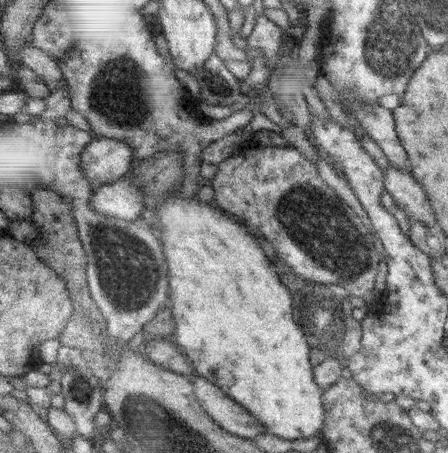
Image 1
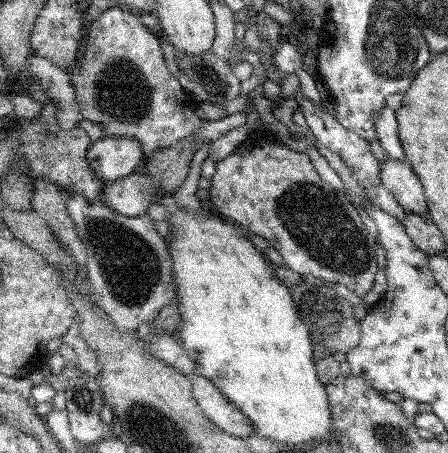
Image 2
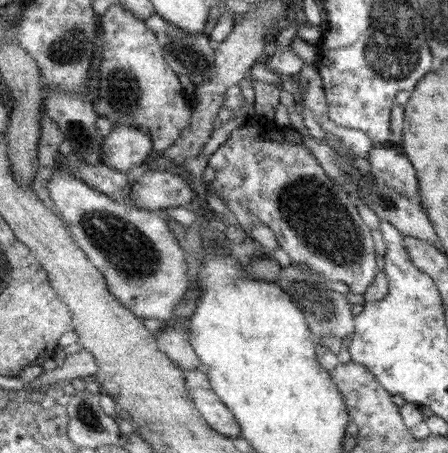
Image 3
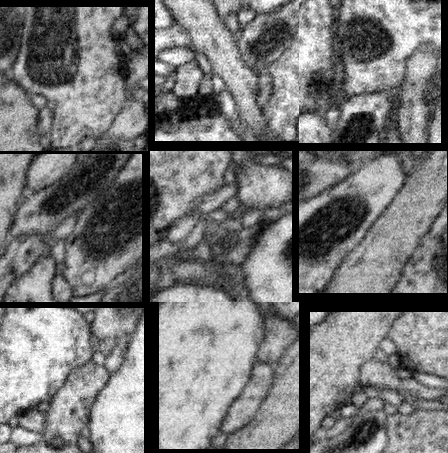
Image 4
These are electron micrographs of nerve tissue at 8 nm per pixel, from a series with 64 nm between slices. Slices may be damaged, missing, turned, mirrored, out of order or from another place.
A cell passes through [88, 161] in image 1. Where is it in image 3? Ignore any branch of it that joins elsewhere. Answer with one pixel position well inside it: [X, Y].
[126, 148]

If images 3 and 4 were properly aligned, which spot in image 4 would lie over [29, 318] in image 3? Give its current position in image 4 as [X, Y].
[428, 327]

